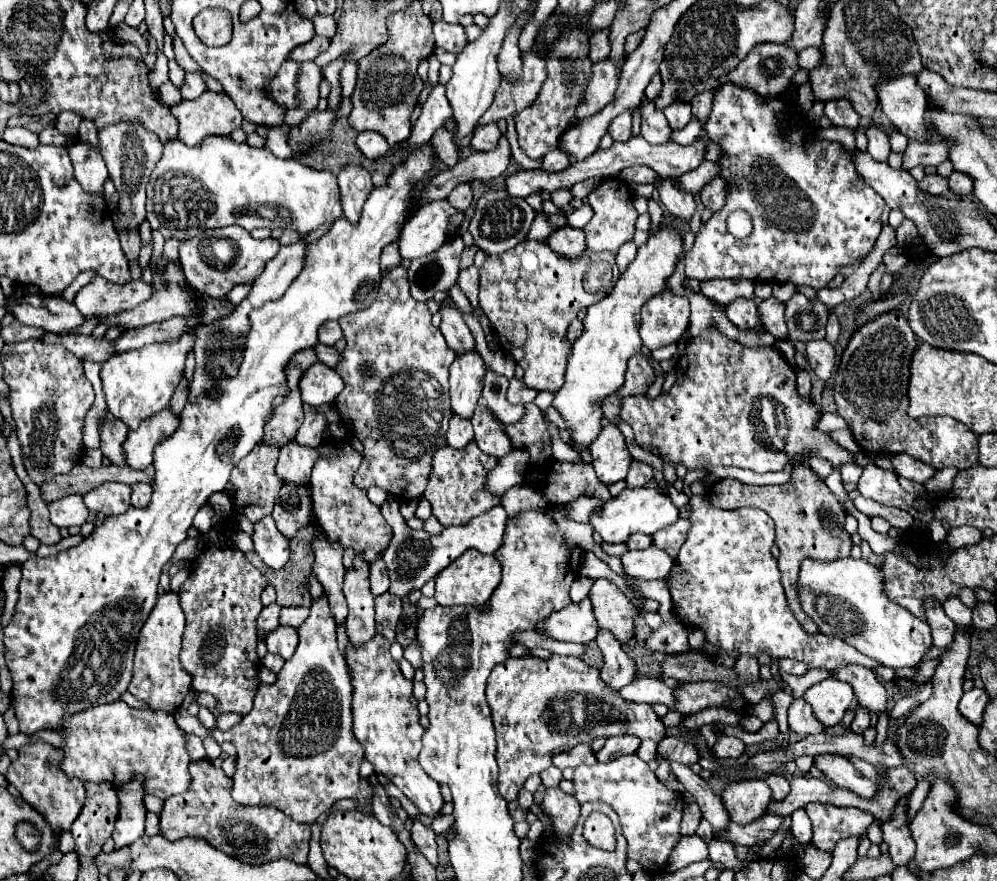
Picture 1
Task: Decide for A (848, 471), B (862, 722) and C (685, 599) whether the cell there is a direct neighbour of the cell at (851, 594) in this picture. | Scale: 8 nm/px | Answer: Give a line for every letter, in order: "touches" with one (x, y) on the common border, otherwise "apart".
A: apart
B: apart
C: touches (851, 645)

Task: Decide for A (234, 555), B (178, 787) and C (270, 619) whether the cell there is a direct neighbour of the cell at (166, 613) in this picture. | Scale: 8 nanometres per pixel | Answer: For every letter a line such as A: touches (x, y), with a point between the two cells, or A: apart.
A: touches (181, 641)
B: touches (161, 710)
C: apart

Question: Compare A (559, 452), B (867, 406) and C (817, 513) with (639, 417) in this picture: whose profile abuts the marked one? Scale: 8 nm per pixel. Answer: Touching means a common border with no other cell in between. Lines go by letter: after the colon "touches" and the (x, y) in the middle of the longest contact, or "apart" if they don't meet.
A: apart
B: touches (866, 453)
C: touches (832, 493)

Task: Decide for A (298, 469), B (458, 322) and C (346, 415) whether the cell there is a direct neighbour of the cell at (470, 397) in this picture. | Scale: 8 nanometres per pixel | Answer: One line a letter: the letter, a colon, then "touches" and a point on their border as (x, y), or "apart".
A: apart
B: touches (466, 353)
C: touches (448, 386)

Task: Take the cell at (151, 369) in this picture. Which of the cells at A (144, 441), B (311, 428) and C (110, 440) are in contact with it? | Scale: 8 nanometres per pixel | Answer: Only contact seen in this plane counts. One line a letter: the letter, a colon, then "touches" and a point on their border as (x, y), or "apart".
A: touches (148, 417)
B: apart
C: touches (118, 418)

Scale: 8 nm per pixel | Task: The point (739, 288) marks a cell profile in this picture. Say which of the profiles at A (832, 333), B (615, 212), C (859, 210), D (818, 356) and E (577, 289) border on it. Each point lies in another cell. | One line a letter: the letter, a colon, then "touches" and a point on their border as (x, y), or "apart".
A: apart
B: apart
C: touches (729, 278)
D: apart
E: apart

